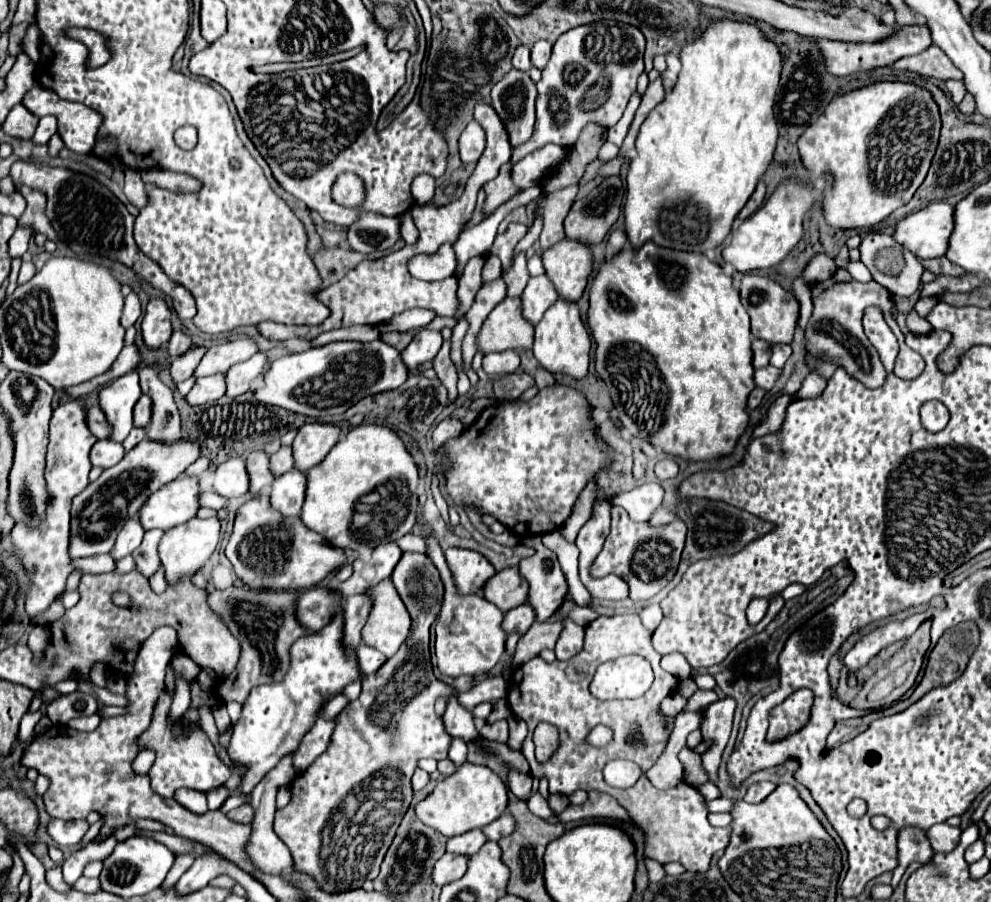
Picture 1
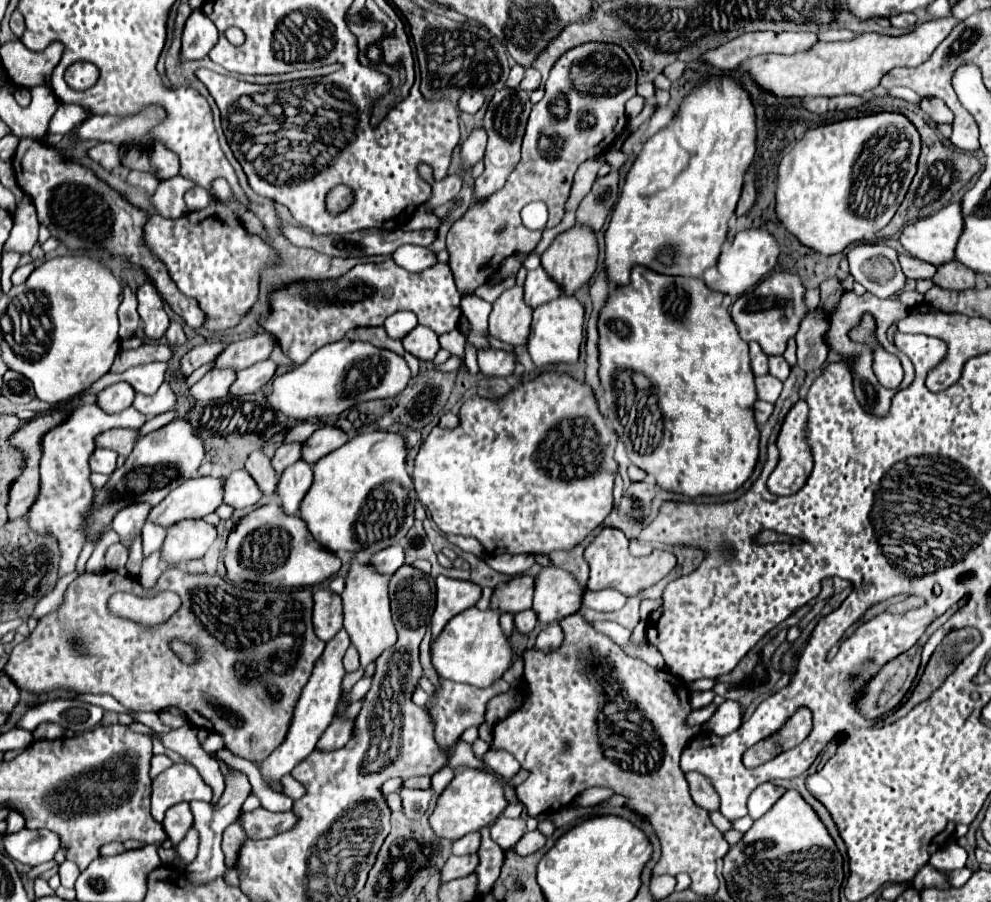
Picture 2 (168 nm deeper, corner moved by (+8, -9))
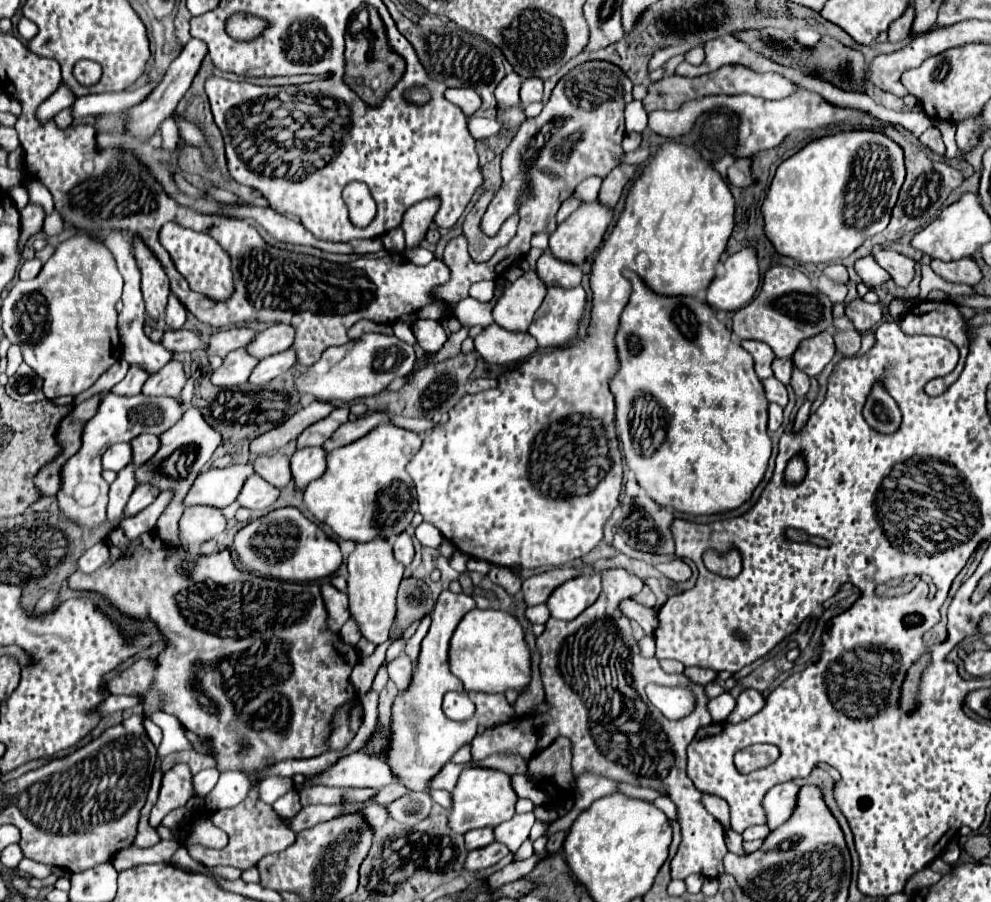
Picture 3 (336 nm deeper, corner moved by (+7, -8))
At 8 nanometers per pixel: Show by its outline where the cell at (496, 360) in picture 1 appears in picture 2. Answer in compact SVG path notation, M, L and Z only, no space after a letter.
M487 349L477 353L479 369L487 377L509 377L515 371L515 357L501 349Z

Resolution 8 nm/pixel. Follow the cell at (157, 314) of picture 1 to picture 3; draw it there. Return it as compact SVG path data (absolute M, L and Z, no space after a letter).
M142 238L134 240L134 256L142 272L142 294L146 312L152 320L158 320L166 310L166 298L170 294L166 272L162 270L158 258L154 258L154 252L146 244L142 244Z

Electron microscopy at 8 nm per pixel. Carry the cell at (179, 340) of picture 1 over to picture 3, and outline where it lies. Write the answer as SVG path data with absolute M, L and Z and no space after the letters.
M174 294L168 296L168 306L166 306L166 324L172 330L180 330L184 320L186 320L186 308L182 306L182 302L178 302L178 298Z

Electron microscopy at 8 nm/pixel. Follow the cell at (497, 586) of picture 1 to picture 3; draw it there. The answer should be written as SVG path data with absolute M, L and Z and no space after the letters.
M556 568L556 572L542 572L542 574L530 576L522 584L522 594L524 594L526 604L528 606L544 604L560 584L564 584L576 576L580 576L580 572L576 568Z

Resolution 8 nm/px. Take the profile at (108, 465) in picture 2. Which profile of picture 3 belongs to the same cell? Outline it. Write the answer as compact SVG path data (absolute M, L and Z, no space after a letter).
M114 444L114 446L110 446L110 450L106 450L104 456L102 456L102 466L104 466L106 470L120 472L120 470L126 468L128 464L132 464L130 444Z

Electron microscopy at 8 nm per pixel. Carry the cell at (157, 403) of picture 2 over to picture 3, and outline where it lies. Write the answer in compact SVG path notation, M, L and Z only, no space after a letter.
M170 360L162 370L158 370L158 374L152 374L142 392L148 396L172 396L178 398L182 392L182 386L186 382L186 374L182 370L182 362L178 360Z

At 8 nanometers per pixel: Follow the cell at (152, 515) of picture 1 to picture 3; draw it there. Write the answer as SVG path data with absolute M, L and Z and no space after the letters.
M232 464L226 468L208 468L196 478L194 486L184 498L184 504L186 506L208 504L208 506L226 508L238 498L250 474L254 474L252 464Z

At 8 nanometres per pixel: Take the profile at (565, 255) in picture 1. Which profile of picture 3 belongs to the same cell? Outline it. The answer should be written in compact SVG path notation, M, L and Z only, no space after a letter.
M584 202L578 210L574 210L556 230L554 234L550 234L550 252L564 260L564 262L574 262L574 264L584 264L586 256L592 256L598 246L604 240L604 234L612 222L612 210L602 206L600 202Z

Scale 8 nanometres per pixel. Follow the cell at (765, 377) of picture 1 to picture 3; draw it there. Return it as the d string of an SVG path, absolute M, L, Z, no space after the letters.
M772 376L772 378L766 378L766 380L762 380L762 384L764 384L764 390L766 390L766 398L768 398L770 402L776 402L776 404L780 404L782 408L788 404L786 386L784 386L782 382L778 382L778 380Z

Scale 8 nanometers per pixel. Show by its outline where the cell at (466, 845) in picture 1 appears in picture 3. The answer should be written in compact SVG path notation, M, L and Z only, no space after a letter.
M480 828L480 830L470 830L464 834L466 838L466 848L468 850L476 850L476 848L484 848L488 844L494 842L494 830L492 828Z

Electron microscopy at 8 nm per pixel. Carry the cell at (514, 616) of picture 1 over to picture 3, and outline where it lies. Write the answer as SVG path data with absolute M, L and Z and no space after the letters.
M538 604L538 606L530 606L526 610L526 618L532 622L532 624L544 624L548 618L550 618L550 612L548 612L548 606L546 604Z

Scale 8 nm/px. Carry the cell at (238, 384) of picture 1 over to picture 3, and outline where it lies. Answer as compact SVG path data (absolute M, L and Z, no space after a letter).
M288 348L286 352L278 352L274 356L268 356L264 360L258 362L258 366L254 368L252 376L250 376L250 384L262 386L270 380L274 380L276 376L284 374L286 370L290 370L296 364L296 354L292 348Z

